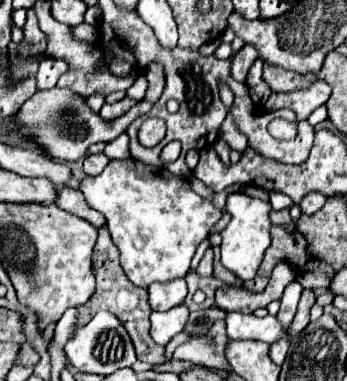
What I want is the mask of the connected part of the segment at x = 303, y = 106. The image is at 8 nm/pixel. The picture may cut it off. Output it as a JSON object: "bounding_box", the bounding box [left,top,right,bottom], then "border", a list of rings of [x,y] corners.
{"bounding_box":[267,82,331,120],"border":[[[315,82],[307,90],[297,90],[289,94],[271,94],[267,100],[267,110],[279,110],[279,108],[291,108],[297,118],[305,120],[315,108],[319,108],[327,98],[331,90],[325,82]]]}

